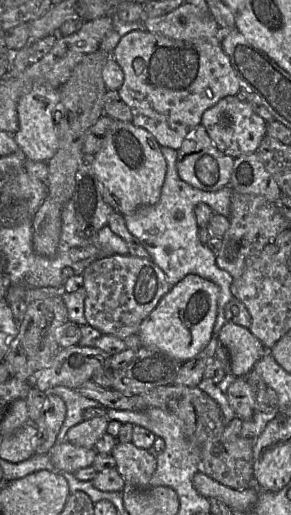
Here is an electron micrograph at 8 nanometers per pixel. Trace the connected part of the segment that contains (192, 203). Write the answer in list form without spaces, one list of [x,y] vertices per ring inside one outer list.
[[[161,147],[161,151],[166,160],[167,171],[160,199],[154,205],[141,207],[134,213],[125,215],[126,227],[148,251],[150,259],[161,268],[170,285],[177,284],[188,274],[198,275],[217,285],[219,295],[213,334],[218,336],[220,329],[227,322],[224,316],[224,307],[233,298],[230,285],[234,278],[216,265],[216,254],[207,245],[200,242],[194,209],[197,204],[204,203],[215,214],[228,218],[233,190],[230,186],[225,186],[218,191],[207,192],[192,187],[178,175],[176,166],[178,150]]]

